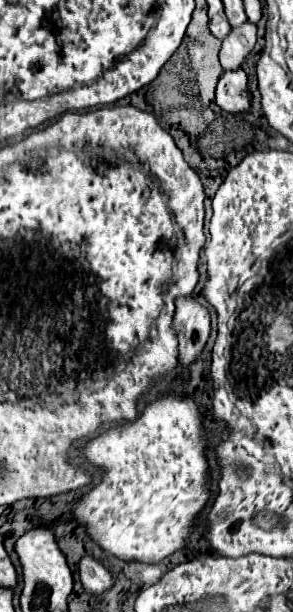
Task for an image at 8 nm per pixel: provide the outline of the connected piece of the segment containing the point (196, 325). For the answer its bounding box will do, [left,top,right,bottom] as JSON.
[174,296,210,366]

